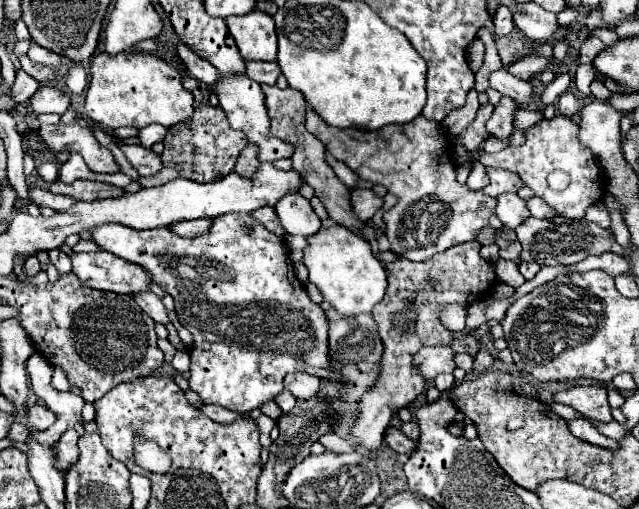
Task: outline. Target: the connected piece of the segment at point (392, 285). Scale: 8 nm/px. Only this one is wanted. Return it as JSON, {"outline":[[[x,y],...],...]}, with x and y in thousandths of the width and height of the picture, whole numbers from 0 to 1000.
{"outline":[[[745,472],[701,487],[698,495],[679,499],[676,507],[670,507],[664,515],[645,515],[645,511],[632,511],[632,503],[623,503],[617,515],[604,519],[604,534],[607,534],[604,582],[601,582],[598,597],[592,597],[582,613],[582,621],[592,637],[592,656],[595,656],[598,676],[601,676],[601,692],[598,692],[598,707],[595,707],[595,735],[592,735],[592,747],[557,790],[560,821],[557,821],[554,837],[548,841],[551,868],[557,876],[563,876],[573,892],[592,888],[598,880],[601,845],[610,837],[613,817],[629,798],[638,798],[651,778],[657,778],[664,770],[667,747],[660,747],[657,731],[648,723],[648,695],[660,680],[707,680],[710,676],[710,664],[707,664],[710,652],[695,644],[692,629],[689,629],[692,625],[689,613],[695,609],[695,601],[698,597],[723,597],[726,605],[732,605],[739,593],[761,582],[770,570],[770,562],[776,558],[773,523],[751,503],[751,479]]]}

